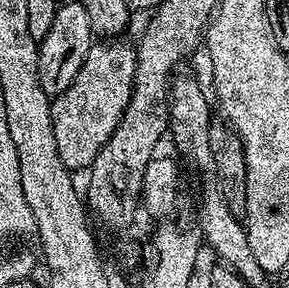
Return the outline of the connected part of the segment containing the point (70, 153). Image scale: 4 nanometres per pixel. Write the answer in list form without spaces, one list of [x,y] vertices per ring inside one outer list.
[[[103,39],[92,44],[85,63],[81,63],[81,71],[77,71],[77,79],[73,79],[71,86],[51,103],[53,131],[57,135],[59,154],[67,169],[86,170],[97,159],[101,147],[109,143],[117,123],[121,123],[121,115],[125,115],[125,107],[129,107],[134,78],[135,50],[130,44],[127,46],[123,39]]]

